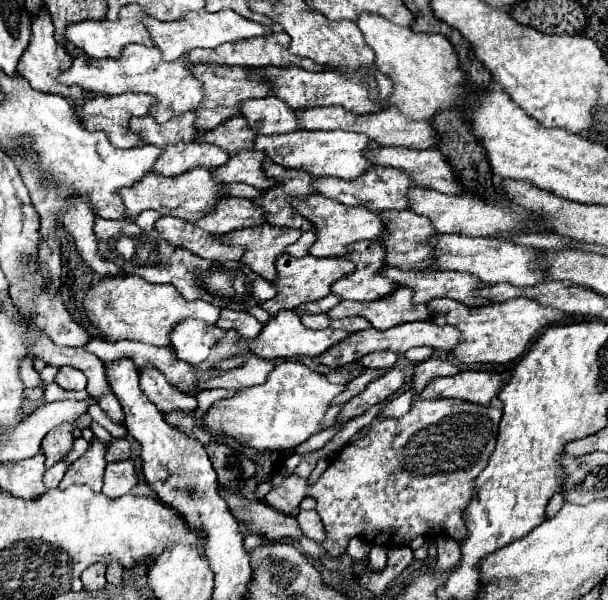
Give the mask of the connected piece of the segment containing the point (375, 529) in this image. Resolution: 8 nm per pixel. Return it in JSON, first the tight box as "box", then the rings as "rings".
{"box":[265,398,501,556],"rings":[[[415,398],[405,416],[375,418],[367,426],[365,436],[349,442],[333,456],[315,484],[307,484],[307,480],[291,474],[265,496],[265,502],[283,514],[291,514],[303,496],[315,498],[315,510],[321,516],[327,534],[327,540],[321,546],[331,556],[341,556],[353,536],[363,538],[367,544],[379,544],[385,548],[409,546],[415,536],[449,536],[459,542],[465,532],[461,512],[467,500],[471,500],[471,484],[475,476],[487,466],[487,458],[495,448],[499,420],[501,410],[495,406],[479,406],[457,398]]]}

